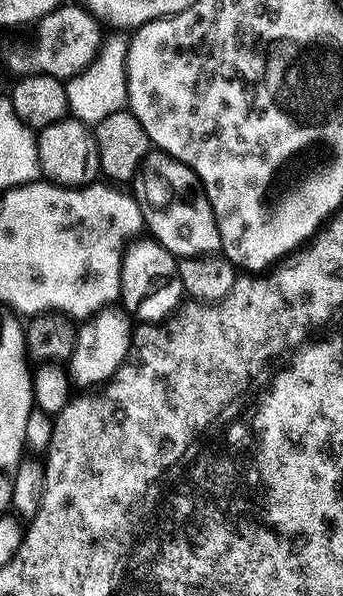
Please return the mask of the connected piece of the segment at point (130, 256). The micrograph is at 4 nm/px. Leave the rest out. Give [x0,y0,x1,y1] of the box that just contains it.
[120,237,183,323]

